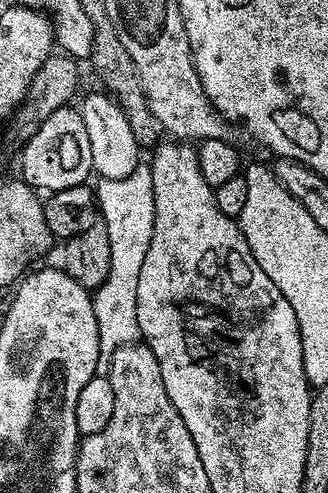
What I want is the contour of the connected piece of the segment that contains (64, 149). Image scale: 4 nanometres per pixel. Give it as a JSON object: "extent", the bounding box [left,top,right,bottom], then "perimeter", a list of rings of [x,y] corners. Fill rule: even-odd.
{"extent":[21,106,93,193],"perimeter":[[[72,106],[60,108],[46,118],[35,134],[23,143],[22,148],[21,179],[40,192],[52,193],[62,188],[81,186],[93,171],[86,126],[79,111]]]}

